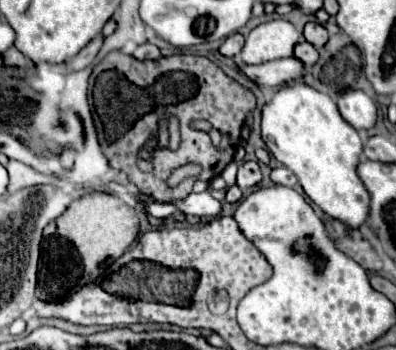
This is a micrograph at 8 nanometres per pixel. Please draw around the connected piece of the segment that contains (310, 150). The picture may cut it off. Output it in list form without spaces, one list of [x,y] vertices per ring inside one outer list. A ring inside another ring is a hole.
[[[292,83],[274,93],[262,107],[262,139],[270,153],[300,181],[304,193],[330,217],[358,227],[366,221],[370,195],[356,167],[362,153],[358,131],[342,119],[336,103],[304,83]]]

